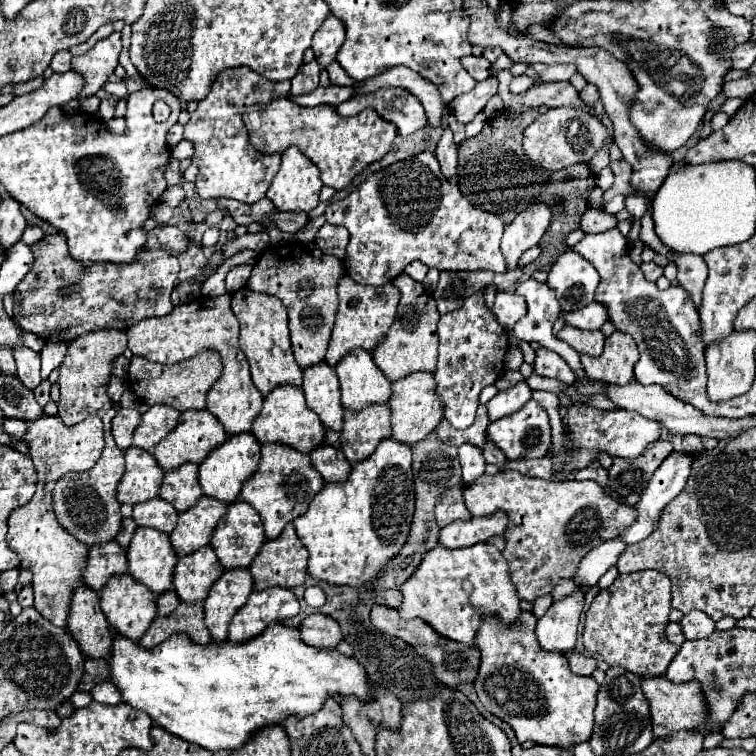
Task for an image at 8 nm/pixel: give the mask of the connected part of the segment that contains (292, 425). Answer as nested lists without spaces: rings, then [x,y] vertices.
[[[282,386],[282,388],[274,388],[264,398],[264,406],[260,410],[260,416],[254,420],[252,434],[256,436],[256,440],[260,444],[284,444],[284,446],[290,446],[290,448],[294,448],[298,452],[308,454],[316,446],[324,444],[326,428],[322,426],[320,418],[306,406],[304,394],[302,394],[300,388]]]

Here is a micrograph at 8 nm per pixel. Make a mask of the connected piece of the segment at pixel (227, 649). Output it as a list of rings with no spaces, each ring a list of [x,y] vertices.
[[[278,622],[268,626],[258,638],[248,640],[246,644],[210,642],[206,646],[198,646],[190,642],[190,638],[176,634],[152,650],[142,650],[134,640],[116,636],[110,658],[110,672],[112,682],[120,688],[126,704],[148,712],[154,724],[162,726],[170,734],[198,744],[210,752],[238,750],[258,730],[272,724],[280,726],[288,716],[310,716],[318,712],[332,696],[356,696],[362,702],[372,698],[366,668],[358,660],[344,656],[334,648],[306,646],[296,628],[288,628]]]

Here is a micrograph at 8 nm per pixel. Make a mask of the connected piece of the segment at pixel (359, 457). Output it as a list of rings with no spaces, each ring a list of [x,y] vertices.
[[[370,406],[370,410],[362,410],[358,414],[346,410],[344,428],[340,432],[342,452],[348,462],[356,464],[366,460],[382,438],[390,438],[390,408],[388,406]]]

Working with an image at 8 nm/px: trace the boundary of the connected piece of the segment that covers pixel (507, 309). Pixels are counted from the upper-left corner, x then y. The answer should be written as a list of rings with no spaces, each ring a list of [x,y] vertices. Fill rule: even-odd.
[[[498,292],[494,308],[492,308],[492,314],[500,322],[500,326],[510,332],[514,328],[514,324],[526,314],[526,302],[518,294]]]

